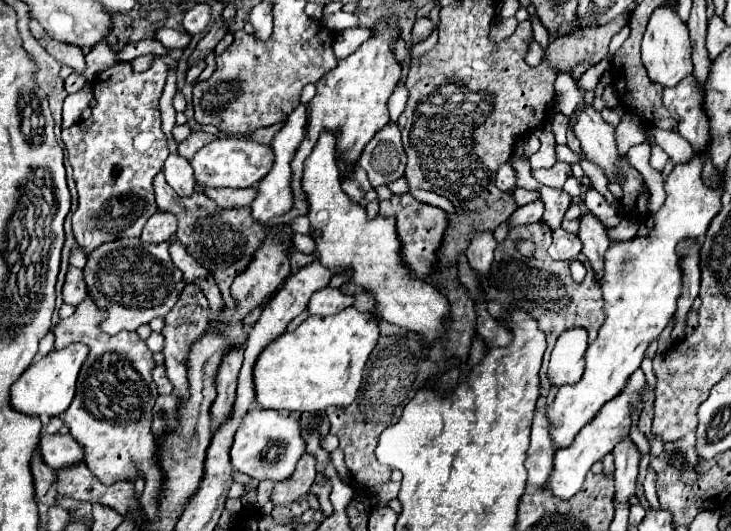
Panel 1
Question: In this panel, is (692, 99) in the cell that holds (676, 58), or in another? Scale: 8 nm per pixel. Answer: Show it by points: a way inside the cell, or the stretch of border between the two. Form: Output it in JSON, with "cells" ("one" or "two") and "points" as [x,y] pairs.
{"cells":"two","points":[[664,88],[676,86],[679,82],[681,82],[681,80],[684,80],[685,78],[688,78],[690,75],[692,75]]}

